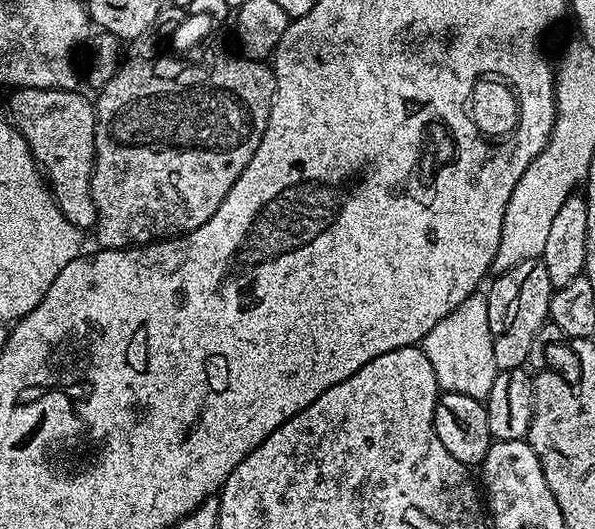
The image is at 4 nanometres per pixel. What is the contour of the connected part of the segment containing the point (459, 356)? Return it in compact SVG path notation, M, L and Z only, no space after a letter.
M481 292L471 295L463 300L463 304L459 304L459 308L439 320L439 324L427 332L423 349L427 360L431 360L431 368L435 368L437 385L444 393L459 392L472 398L486 398L498 371L486 295Z

